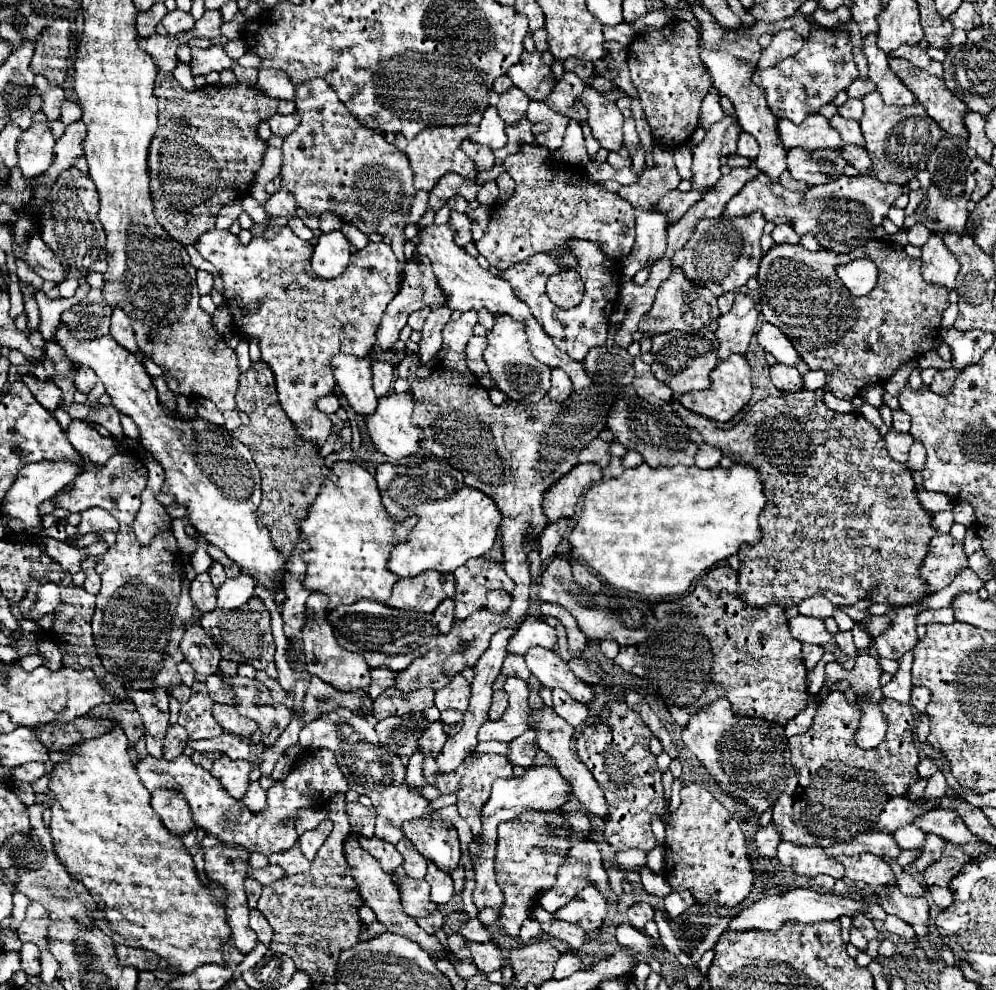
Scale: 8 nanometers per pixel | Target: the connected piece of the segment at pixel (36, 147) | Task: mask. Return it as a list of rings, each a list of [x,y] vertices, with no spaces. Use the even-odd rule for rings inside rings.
[[[31,123],[27,131],[21,133],[17,143],[19,167],[25,177],[37,177],[49,169],[53,163],[55,139],[51,135],[49,123]]]

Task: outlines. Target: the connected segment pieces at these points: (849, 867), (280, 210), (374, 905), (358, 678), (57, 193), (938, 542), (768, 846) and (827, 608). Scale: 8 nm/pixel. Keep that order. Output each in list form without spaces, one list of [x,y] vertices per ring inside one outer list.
[[[861,853],[855,857],[839,855],[839,863],[845,867],[845,877],[851,881],[863,881],[873,889],[887,887],[895,883],[895,875],[887,861],[873,853]]]
[[[281,189],[269,197],[269,201],[265,203],[265,211],[273,217],[295,217],[297,211],[295,197],[289,191]]]
[[[349,835],[349,837],[345,839],[343,851],[345,851],[345,859],[347,859],[347,863],[351,865],[353,877],[355,877],[355,881],[357,881],[357,885],[359,885],[359,893],[361,893],[361,897],[363,897],[365,905],[369,905],[369,907],[375,911],[377,921],[379,921],[379,923],[383,923],[383,925],[387,927],[387,931],[397,933],[397,935],[403,935],[403,937],[407,937],[407,939],[411,939],[411,941],[419,943],[419,945],[423,947],[423,951],[427,951],[431,957],[445,959],[445,955],[447,955],[449,951],[447,951],[445,947],[441,947],[441,943],[437,941],[437,937],[435,937],[435,935],[425,933],[425,931],[415,923],[415,919],[411,919],[411,917],[403,911],[401,901],[399,901],[399,889],[393,885],[391,875],[389,875],[389,873],[385,873],[385,871],[379,867],[379,863],[377,863],[375,859],[371,859],[371,855],[367,855],[367,851],[363,851],[363,849],[359,847],[357,837]]]
[[[313,591],[306,602],[307,621],[303,625],[303,655],[305,655],[305,667],[311,675],[319,677],[321,681],[333,685],[337,691],[365,691],[369,689],[369,667],[361,655],[355,655],[343,647],[337,645],[337,639],[325,619],[325,611],[329,598],[319,591]]]
[[[75,167],[65,169],[55,185],[51,187],[51,197],[45,203],[43,215],[39,217],[41,223],[41,237],[45,241],[45,245],[59,257],[59,261],[65,265],[65,269],[80,271],[87,269],[89,273],[105,273],[107,271],[107,249],[105,249],[105,231],[103,225],[99,221],[99,195],[95,189],[95,183],[91,181],[91,177],[79,173]]]
[[[949,533],[935,535],[929,543],[927,557],[921,563],[919,575],[927,583],[927,595],[933,595],[947,587],[963,569],[967,567],[967,555],[963,545],[955,541]]]
[[[769,823],[767,827],[759,827],[757,835],[755,835],[755,841],[757,841],[757,849],[769,857],[775,857],[775,851],[777,851],[777,845],[781,843],[779,839],[779,831],[775,831],[775,823]]]
[[[813,595],[807,597],[799,603],[799,613],[807,615],[807,617],[817,617],[817,619],[827,619],[833,613],[833,605],[827,597],[823,595]]]

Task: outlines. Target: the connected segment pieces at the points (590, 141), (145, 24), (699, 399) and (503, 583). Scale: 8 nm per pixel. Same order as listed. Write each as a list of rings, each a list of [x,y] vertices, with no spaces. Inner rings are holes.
[[[583,121],[583,123],[581,123],[581,129],[583,129],[583,135],[585,135],[585,145],[587,152],[591,158],[594,158],[601,145],[597,143],[597,139],[591,135],[591,129],[589,129],[587,121]]]
[[[155,3],[155,7],[151,7],[149,11],[139,13],[139,15],[137,15],[137,31],[139,31],[139,35],[141,35],[141,37],[153,35],[157,23],[163,19],[165,13],[167,13],[167,7],[165,7],[163,3]]]
[[[731,355],[727,361],[721,361],[713,371],[711,371],[711,387],[705,391],[693,391],[693,393],[685,393],[679,397],[679,403],[697,413],[703,415],[707,419],[719,421],[719,423],[727,423],[729,419],[733,419],[751,399],[751,369],[749,363],[743,355]]]
[[[483,557],[467,561],[459,571],[455,571],[457,595],[455,595],[455,619],[467,619],[471,613],[479,611],[487,603],[487,593],[491,589],[513,591],[515,583],[507,579],[501,565]]]

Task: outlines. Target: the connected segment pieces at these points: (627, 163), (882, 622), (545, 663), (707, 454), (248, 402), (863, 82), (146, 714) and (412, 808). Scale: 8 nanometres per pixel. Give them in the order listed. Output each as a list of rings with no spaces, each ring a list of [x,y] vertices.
[[[621,147],[619,151],[611,151],[609,157],[607,157],[607,163],[613,165],[613,167],[631,167],[631,155],[625,147]]]
[[[879,615],[868,617],[863,623],[856,623],[874,638],[880,635],[891,624],[891,621],[886,615]]]
[[[533,647],[525,655],[525,661],[527,661],[529,671],[545,687],[549,687],[549,689],[561,687],[575,701],[581,701],[581,703],[591,703],[595,699],[593,687],[589,683],[585,683],[583,679],[579,679],[555,651],[547,651],[543,647]]]
[[[699,445],[699,451],[695,455],[695,465],[701,469],[711,469],[715,465],[719,465],[721,459],[721,451],[711,447],[711,445]]]
[[[263,359],[251,363],[249,371],[241,373],[239,391],[235,399],[237,409],[247,413],[251,423],[247,427],[239,427],[233,433],[233,437],[249,447],[253,461],[261,471],[263,499],[257,507],[257,517],[269,529],[275,549],[283,557],[291,557],[295,537],[299,537],[299,523],[307,519],[307,507],[319,493],[321,481],[329,477],[329,469],[325,467],[317,449],[311,443],[299,439],[299,435],[295,435],[297,433],[295,425],[291,423],[291,419],[287,419],[285,411],[277,403],[277,391],[271,367],[267,367]]]
[[[867,77],[855,79],[855,83],[851,83],[851,87],[847,89],[849,97],[857,97],[857,99],[865,97],[865,95],[871,93],[871,91],[875,91],[875,83],[873,83],[871,79],[867,79]]]
[[[131,691],[131,701],[135,703],[143,725],[147,751],[153,757],[163,755],[163,737],[169,727],[169,697],[167,691]]]
[[[349,709],[331,711],[329,715],[303,727],[301,735],[299,735],[299,743],[305,749],[325,747],[325,749],[331,749],[335,753],[337,767],[347,777],[349,787],[371,799],[375,815],[377,815],[375,835],[379,839],[385,839],[389,843],[397,843],[403,837],[401,825],[405,821],[419,819],[423,815],[427,815],[429,801],[405,785],[407,767],[405,767],[403,759],[399,755],[387,751],[379,743],[375,727],[367,719],[363,719],[361,715],[357,715]]]

